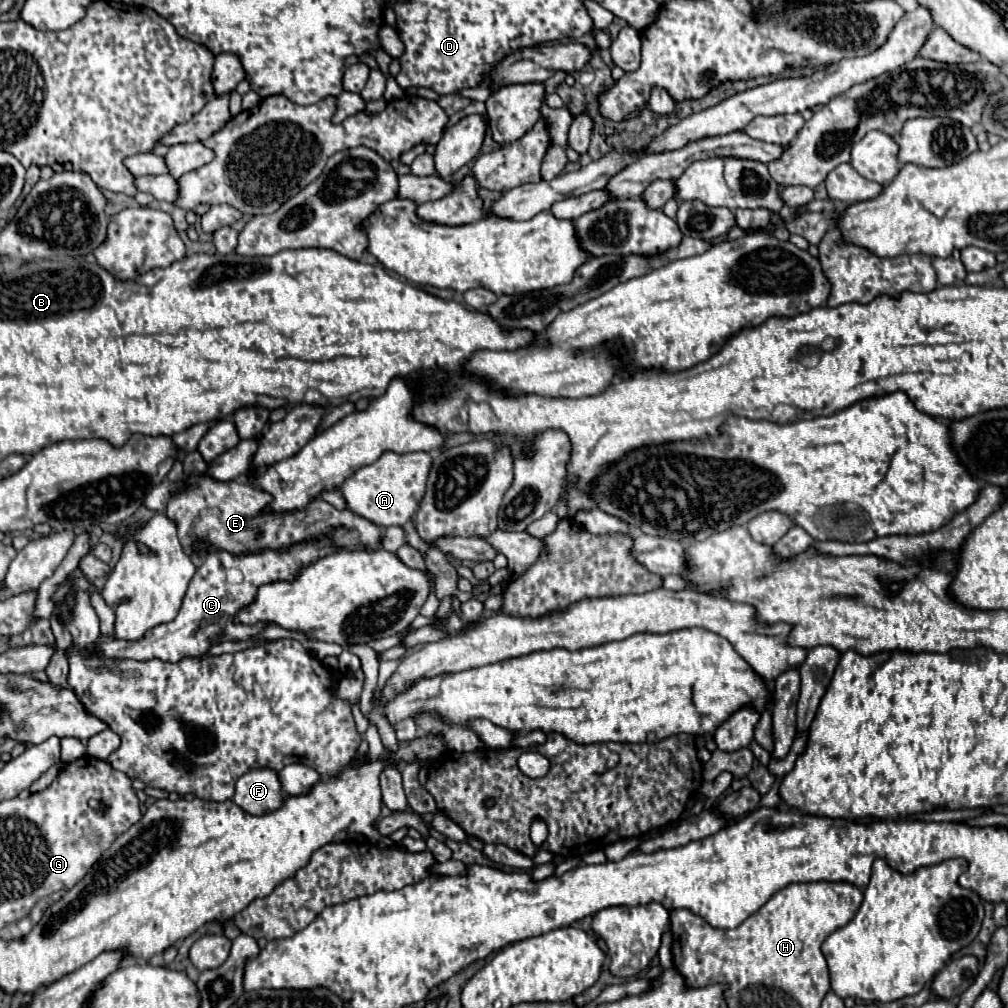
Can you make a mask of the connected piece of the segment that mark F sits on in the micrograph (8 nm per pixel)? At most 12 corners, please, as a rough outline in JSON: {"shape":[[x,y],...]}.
{"shape":[[257,767],[237,779],[233,801],[251,815],[283,807],[279,773]]}

